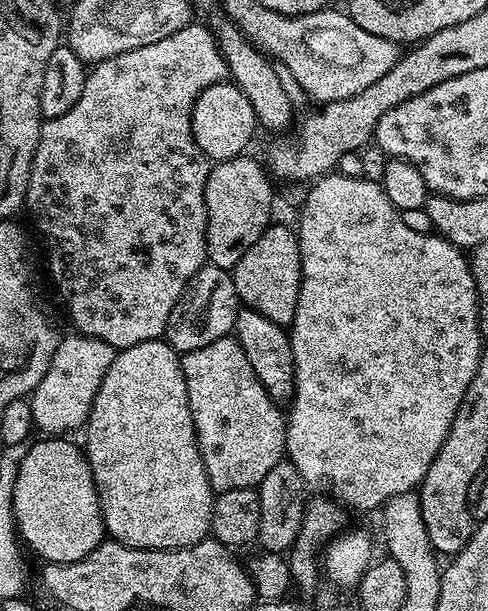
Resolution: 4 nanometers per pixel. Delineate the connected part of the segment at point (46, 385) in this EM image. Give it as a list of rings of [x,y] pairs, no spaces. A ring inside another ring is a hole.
[[[78,332],[71,333],[71,336],[65,335],[58,341],[55,354],[52,356],[51,366],[47,374],[39,382],[39,386],[30,393],[29,401],[32,406],[32,418],[34,427],[38,431],[45,431],[49,436],[63,436],[69,434],[69,431],[80,429],[87,421],[90,407],[93,404],[94,396],[102,385],[103,377],[110,369],[111,362],[114,361],[117,350],[109,343],[101,339],[91,338]]]

